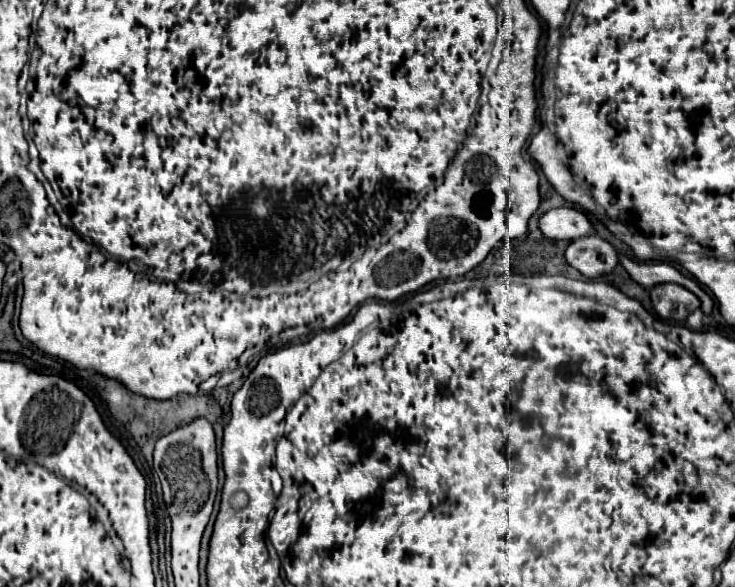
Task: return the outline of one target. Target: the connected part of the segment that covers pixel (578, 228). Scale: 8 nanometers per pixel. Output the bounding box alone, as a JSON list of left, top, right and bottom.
[539,208,591,240]

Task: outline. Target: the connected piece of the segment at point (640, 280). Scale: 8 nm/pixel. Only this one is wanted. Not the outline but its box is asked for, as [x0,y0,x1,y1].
[621,256,713,314]

